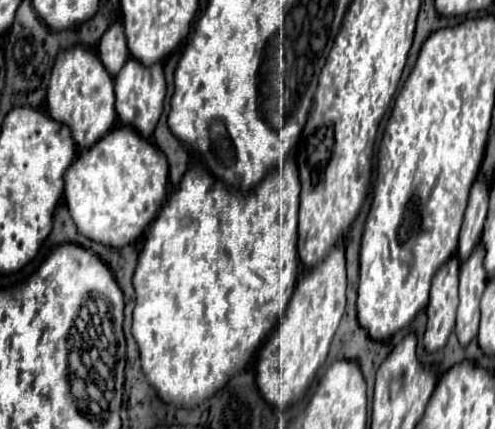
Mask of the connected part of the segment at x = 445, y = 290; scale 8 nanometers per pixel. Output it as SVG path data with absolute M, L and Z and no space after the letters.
M449 259L433 277L431 285L431 301L427 307L427 331L423 337L423 345L427 353L435 353L445 347L453 327L457 313L457 285L459 285L459 259Z

